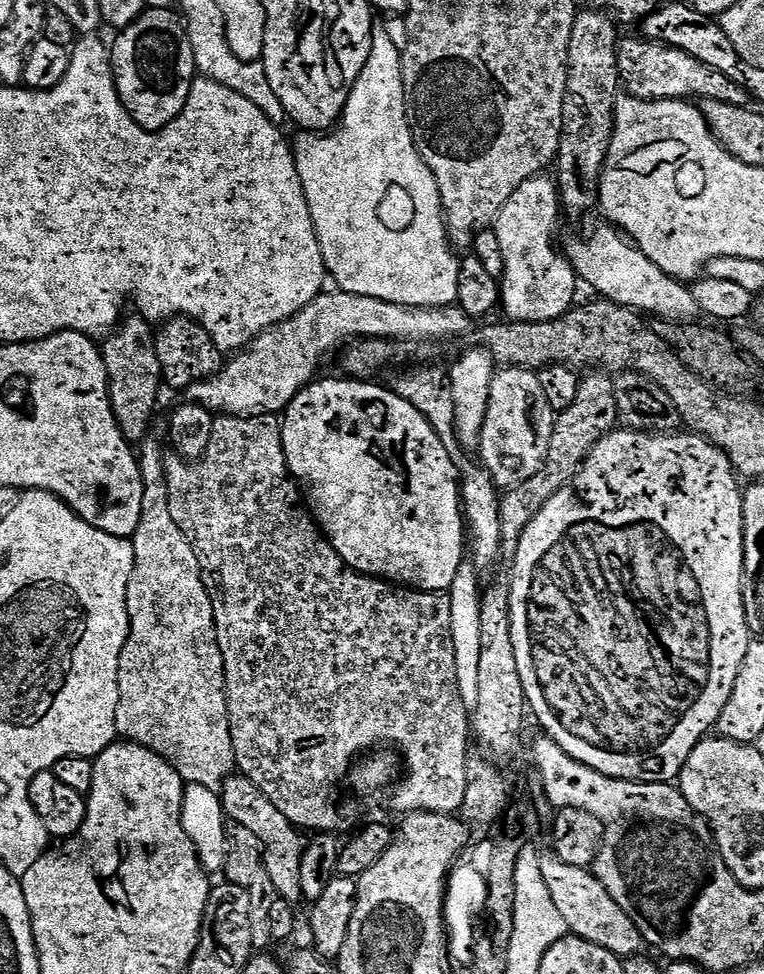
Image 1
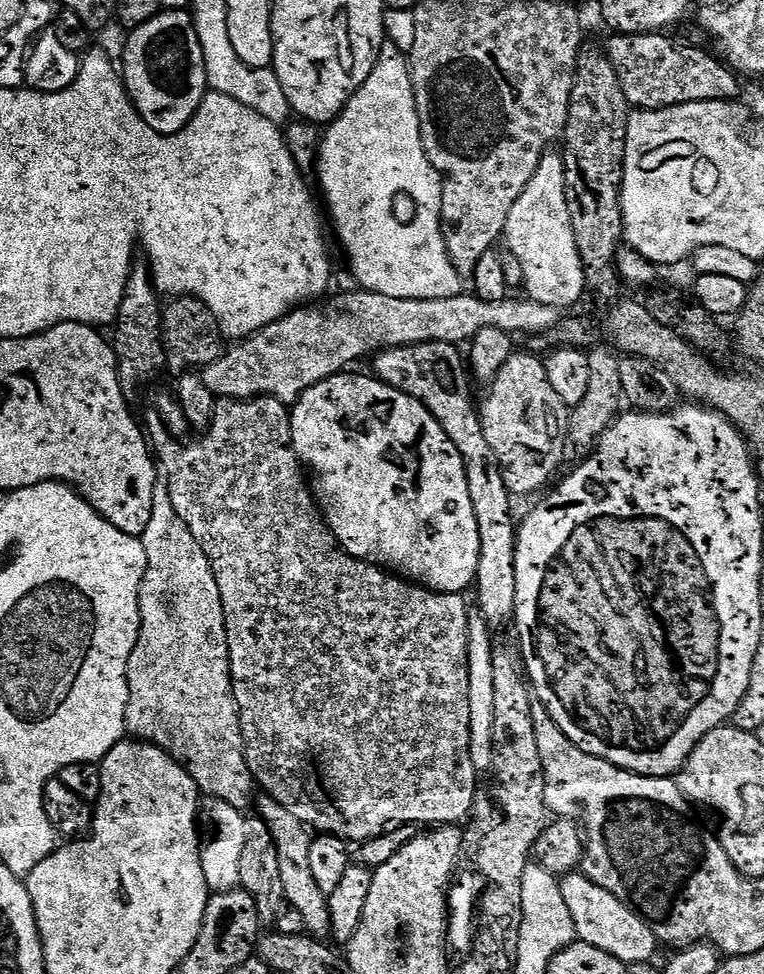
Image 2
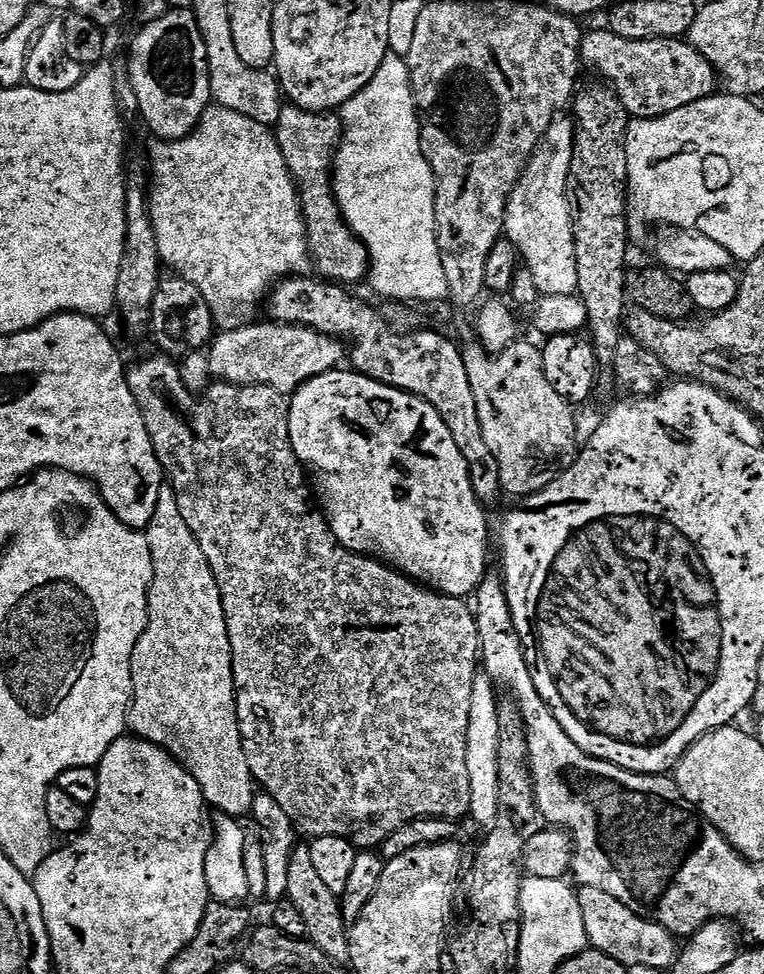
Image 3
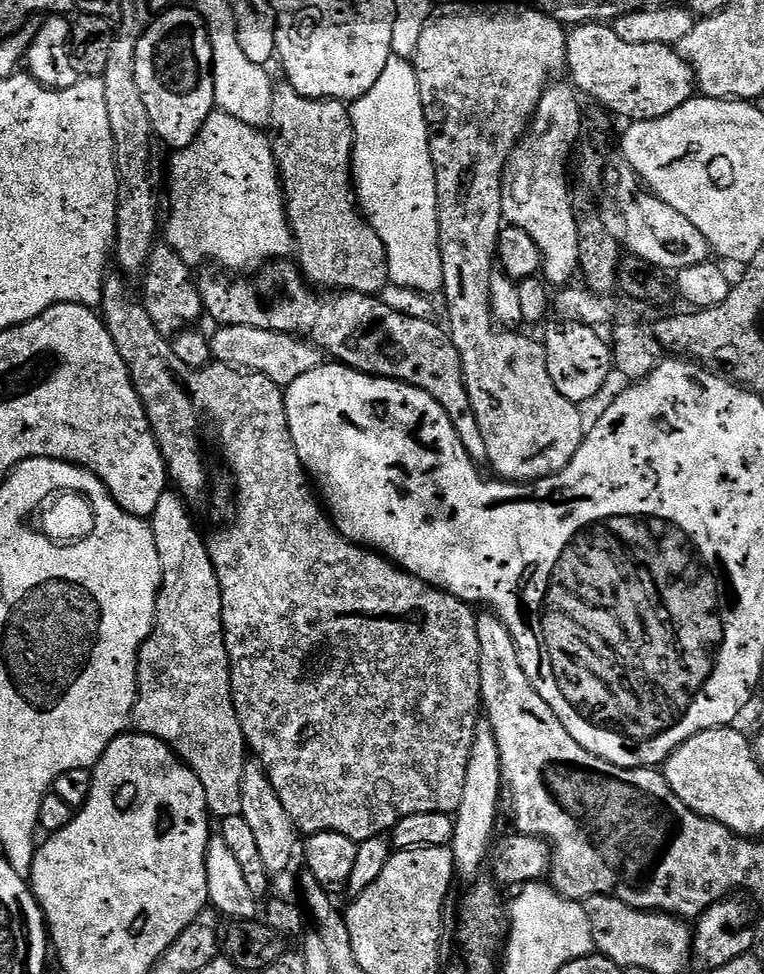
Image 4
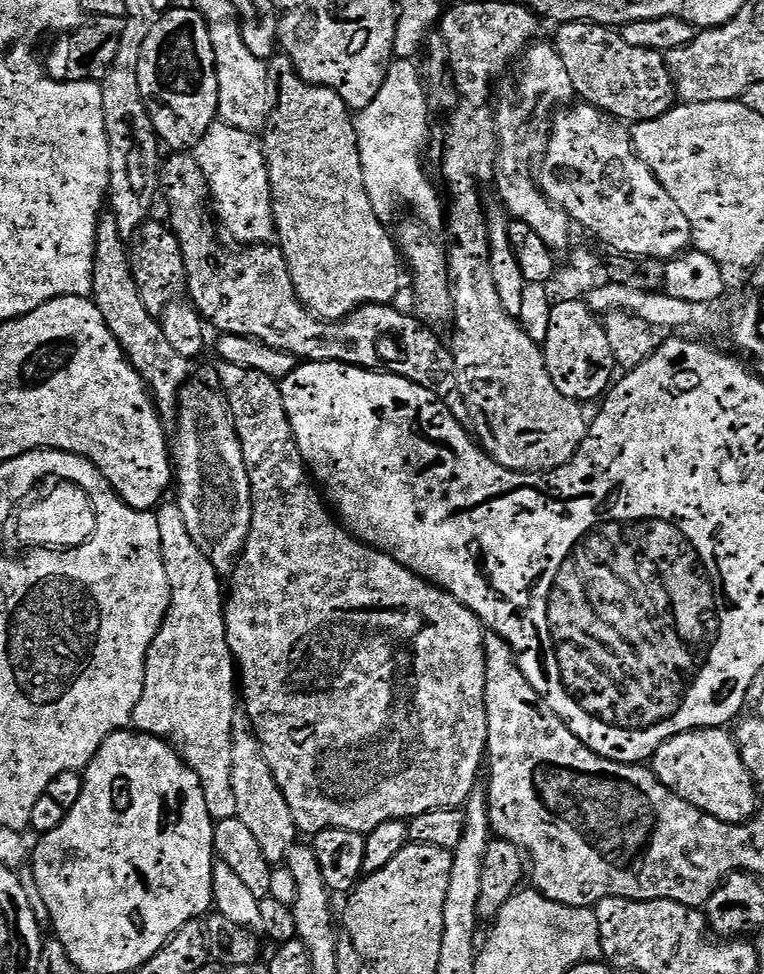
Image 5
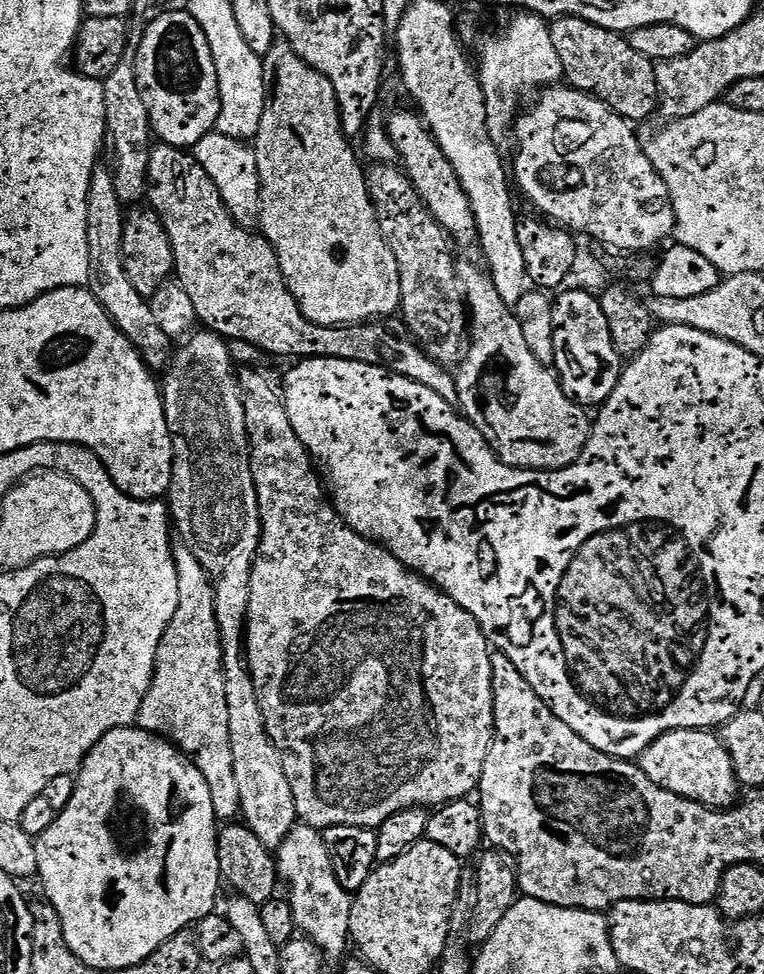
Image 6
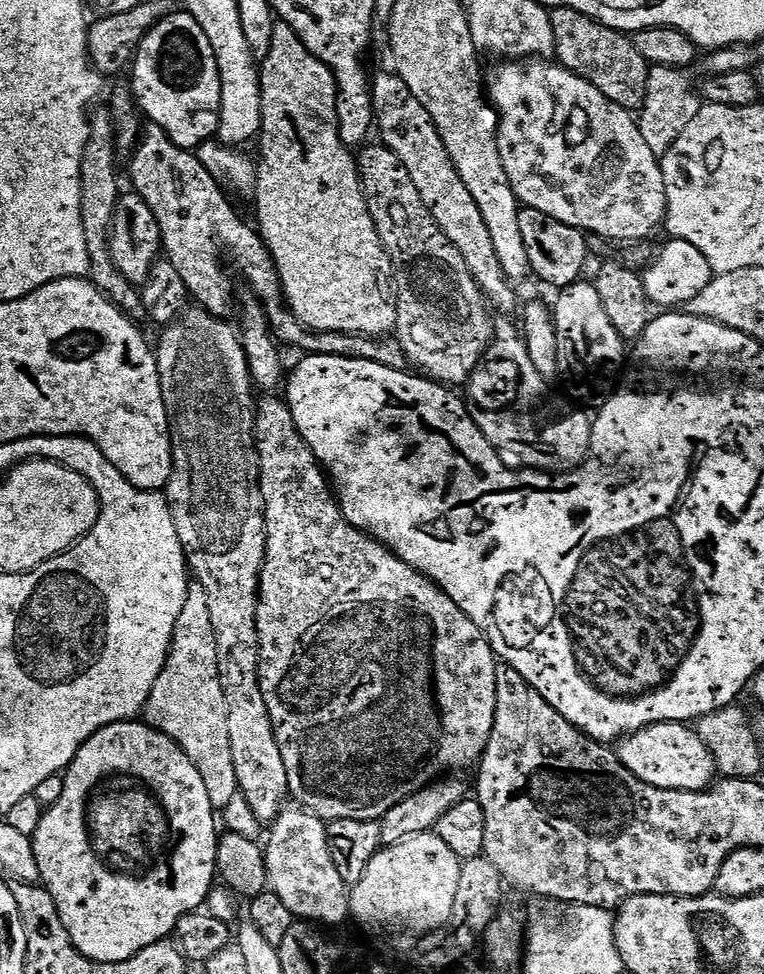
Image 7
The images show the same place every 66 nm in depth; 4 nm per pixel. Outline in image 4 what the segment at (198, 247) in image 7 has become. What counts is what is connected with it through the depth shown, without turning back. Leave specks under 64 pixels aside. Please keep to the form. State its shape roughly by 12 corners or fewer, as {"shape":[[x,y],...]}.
{"shape":[[288,258],[198,280],[217,325],[299,336],[420,388],[486,442],[441,325],[367,292],[319,300]]}

